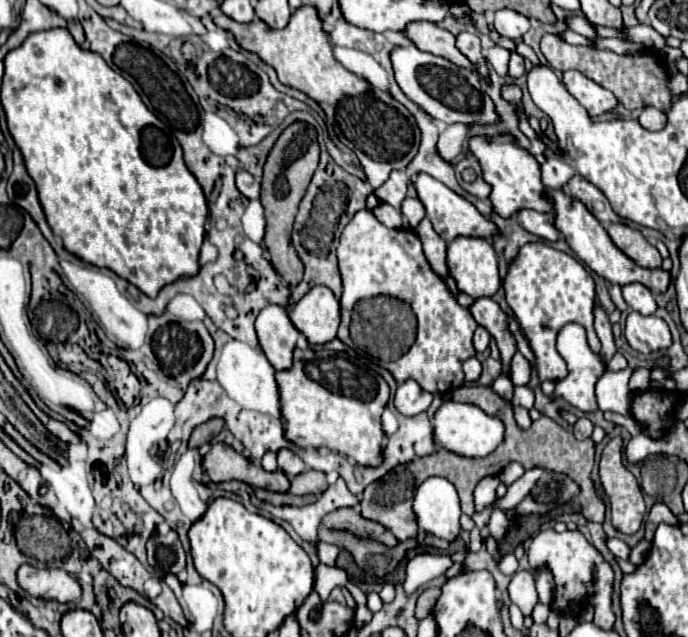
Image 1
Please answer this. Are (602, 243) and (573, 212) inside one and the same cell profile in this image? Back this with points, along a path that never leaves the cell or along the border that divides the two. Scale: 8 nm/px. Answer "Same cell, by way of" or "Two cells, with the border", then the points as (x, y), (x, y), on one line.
Same cell, by way of (588, 233)

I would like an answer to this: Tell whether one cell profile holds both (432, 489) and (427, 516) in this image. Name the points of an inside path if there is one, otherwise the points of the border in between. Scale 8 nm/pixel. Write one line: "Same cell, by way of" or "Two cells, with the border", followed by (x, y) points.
Same cell, by way of (425, 503)

